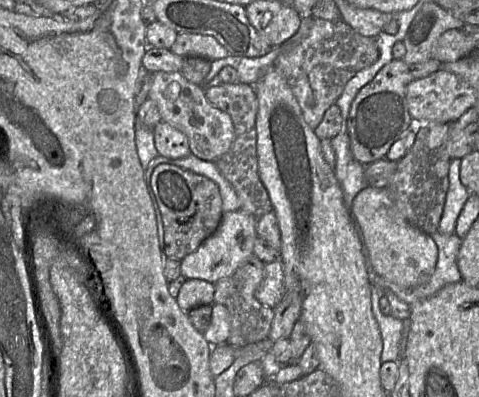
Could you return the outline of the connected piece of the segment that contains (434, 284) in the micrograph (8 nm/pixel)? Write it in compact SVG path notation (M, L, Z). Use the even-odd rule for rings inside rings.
M439 230L432 233L431 237L438 247L438 259L433 275L425 284L416 287L402 287L379 276L375 278L376 284L391 290L400 300L411 306L419 300L433 296L445 285L461 281L458 253L463 239L456 233L444 234Z

